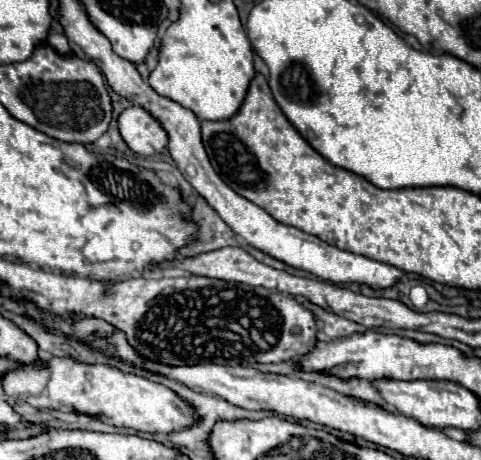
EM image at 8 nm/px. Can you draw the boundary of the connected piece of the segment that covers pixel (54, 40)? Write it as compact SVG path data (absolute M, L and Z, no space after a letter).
M52 33L52 35L48 37L48 45L50 45L52 49L56 49L60 55L74 55L72 49L70 49L70 45L68 45L68 39L66 39L64 35Z

